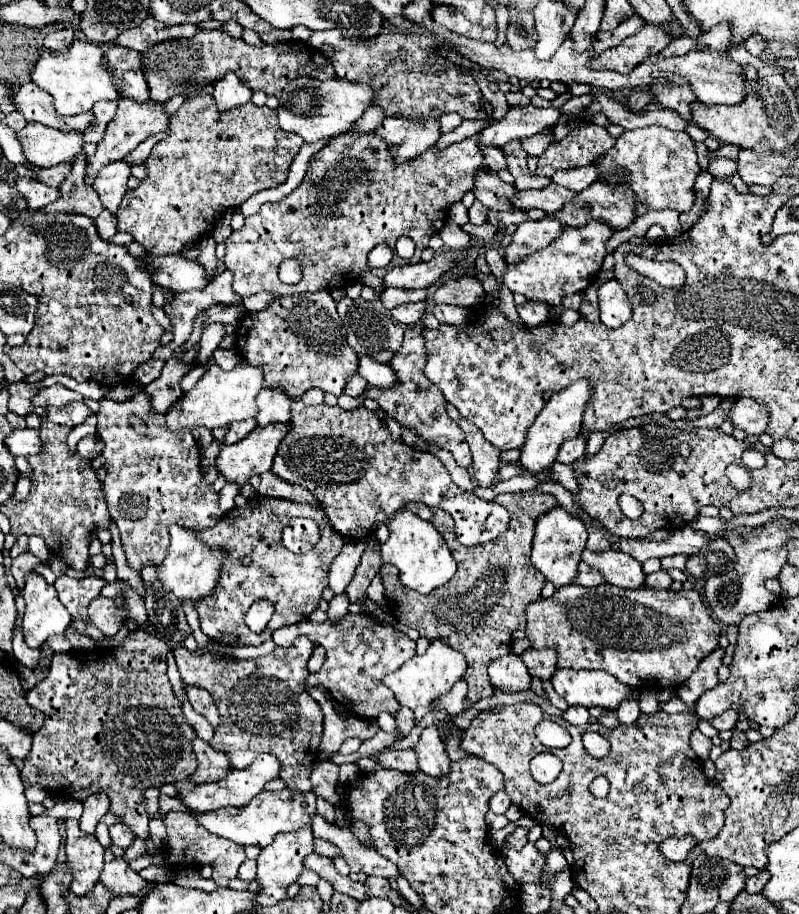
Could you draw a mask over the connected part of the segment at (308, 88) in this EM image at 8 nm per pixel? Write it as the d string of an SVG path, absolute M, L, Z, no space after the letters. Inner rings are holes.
M300 76L290 80L280 94L280 128L304 138L304 142L318 142L322 138L334 138L346 134L372 106L374 88L370 84L352 84L350 80L316 80L312 76Z

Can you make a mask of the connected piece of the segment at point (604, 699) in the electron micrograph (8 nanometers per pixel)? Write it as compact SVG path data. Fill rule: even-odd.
M558 668L552 674L550 682L552 682L556 694L568 702L568 706L586 706L586 708L602 706L608 710L616 710L626 696L634 696L634 688L620 684L614 676L610 676L604 670L562 670L562 668Z

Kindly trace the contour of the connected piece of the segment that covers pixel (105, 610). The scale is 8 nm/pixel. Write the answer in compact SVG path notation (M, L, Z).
M96 596L88 606L88 616L90 616L92 624L98 630L102 630L104 636L114 638L116 632L122 628L120 620L128 618L128 606L116 608L116 600L114 598Z

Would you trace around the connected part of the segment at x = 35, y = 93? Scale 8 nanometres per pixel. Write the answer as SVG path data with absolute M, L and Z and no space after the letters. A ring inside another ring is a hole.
M26 82L24 86L20 86L14 92L12 102L16 104L16 110L26 118L26 122L40 122L40 124L46 124L50 128L58 128L64 132L68 130L84 132L94 122L92 112L78 114L78 116L60 116L54 110L54 104L48 92L36 88L36 84L32 82Z

